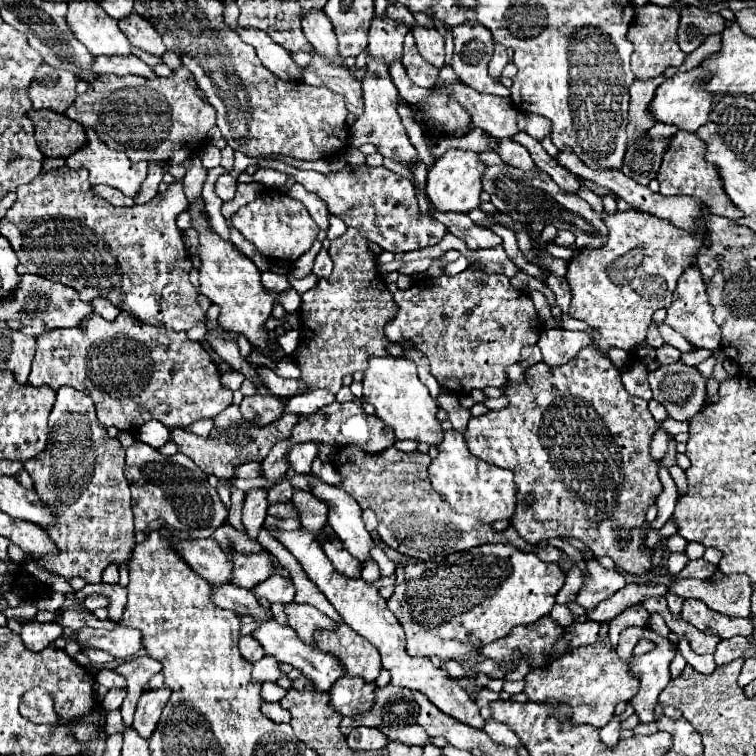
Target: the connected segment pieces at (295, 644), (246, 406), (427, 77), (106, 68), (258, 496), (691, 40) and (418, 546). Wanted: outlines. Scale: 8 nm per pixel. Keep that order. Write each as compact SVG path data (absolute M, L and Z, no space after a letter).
M274 619L256 623L256 625L258 625L258 627L252 631L252 637L254 637L256 641L260 641L260 645L262 645L264 651L266 651L266 655L276 657L280 663L290 663L292 667L300 669L306 677L312 679L312 683L314 683L314 687L316 687L318 691L328 691L330 685L332 685L336 679L340 679L340 677L344 675L342 665L340 665L330 653L322 653L318 647L312 647L312 645L302 643L302 641L298 639L298 635L294 633L292 627L284 627L284 625L280 625L280 623L276 623Z
M252 395L252 397L242 399L240 411L248 423L262 427L262 425L270 425L272 421L282 417L284 405L274 395Z
M408 33L404 39L404 55L402 55L402 65L410 77L412 83L420 87L432 87L438 79L438 69L434 69L430 63L426 63L414 43L414 37Z
M118 55L96 57L94 73L98 73L98 75L112 73L112 75L118 75L118 77L122 77L122 75L140 75L140 77L146 77L146 79L156 79L154 69L150 65L146 65L136 55L130 55L130 57L118 57Z
M252 489L246 493L244 509L242 509L242 523L244 523L244 529L250 539L256 539L262 529L262 523L266 517L266 505L268 505L266 491Z
M684 7L680 11L680 29L678 43L684 53L692 53L708 35L720 33L726 27L726 21L720 13L710 13L704 9Z
M358 447L338 449L336 453L336 469L342 473L342 487L348 495L352 495L360 509L372 509L378 515L378 535L380 539L418 561L438 561L438 557L450 555L454 551L466 551L484 543L510 543L520 551L534 553L534 547L526 545L516 533L502 535L496 533L490 525L474 521L472 517L464 519L440 497L430 485L430 457L420 451L402 453L396 447L384 449L380 455L368 455Z

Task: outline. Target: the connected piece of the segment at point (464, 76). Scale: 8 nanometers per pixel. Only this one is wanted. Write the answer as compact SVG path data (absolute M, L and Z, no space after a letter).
M464 23L452 29L454 35L454 57L452 69L458 79L478 93L490 93L498 97L508 97L508 89L488 77L488 63L494 53L494 39L492 33L476 23Z

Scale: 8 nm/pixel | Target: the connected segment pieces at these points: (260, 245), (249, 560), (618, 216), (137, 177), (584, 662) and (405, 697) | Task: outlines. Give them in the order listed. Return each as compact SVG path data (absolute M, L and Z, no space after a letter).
M270 189L268 193L262 193L258 199L254 199L252 203L240 207L236 211L236 215L232 217L232 225L250 241L254 243L254 247L268 259L278 261L278 263L288 263L294 265L316 241L318 237L318 225L314 223L314 219L310 217L308 209L288 197L286 193L278 191L278 189Z
M234 553L234 569L232 569L232 585L238 587L254 587L258 581L264 581L264 577L270 577L272 571L272 561L268 555L260 553L260 555L240 555Z
M632 209L632 211L616 211L616 213L606 213L606 211L604 211L604 213L602 213L602 221L604 221L604 225L608 227L608 241L606 241L606 245L600 247L600 249L582 249L582 251L576 251L574 257L568 261L566 281L568 281L570 293L572 293L570 317L586 321L588 325L592 325L592 327L600 333L600 339L594 339L594 345L596 345L600 351L608 353L610 347L620 347L620 349L626 349L628 353L632 353L636 343L644 343L644 341L646 341L646 331L648 331L648 327L650 327L650 323L652 323L652 313L658 311L658 309L662 309L662 307L670 307L670 303L672 303L672 293L674 293L674 289L676 289L676 283L678 283L680 275L682 275L688 267L694 265L700 247L704 247L704 243L706 243L708 231L706 231L706 225L704 225L702 221L696 223L696 229L694 229L694 233L692 233L692 231L678 229L678 227L676 227L672 221L668 221L668 219L658 219L658 217L654 217L654 215L648 215L648 213L642 213L642 211L634 211L634 209Z
M88 129L86 135L88 135L86 147L82 147L82 149L78 149L74 155L70 155L70 157L66 159L66 167L68 167L68 169L74 169L74 171L76 171L76 169L88 169L88 173L90 173L90 183L92 183L92 185L104 183L104 185L110 185L110 187L114 187L114 189L120 189L126 197L136 197L136 195L140 193L140 189L142 189L144 179L146 179L148 163L128 163L126 153L106 147L92 129Z
M596 641L594 645L570 649L564 657L544 669L532 669L526 675L524 693L530 701L568 703L574 709L574 723L590 723L602 727L612 719L614 707L620 701L630 701L638 693L638 679L628 673L628 665L618 659L608 641Z
M388 685L384 689L376 689L374 709L362 715L344 717L340 731L348 735L354 727L378 727L378 729L400 729L416 723L418 705L408 689Z

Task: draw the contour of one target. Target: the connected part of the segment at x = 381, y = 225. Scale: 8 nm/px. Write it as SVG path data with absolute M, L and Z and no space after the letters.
M260 159L260 167L272 167L282 173L290 173L296 177L298 183L302 183L310 193L316 193L320 199L326 201L328 211L336 217L340 217L348 227L354 227L372 243L378 243L382 249L388 249L392 253L400 251L412 251L422 249L428 245L436 245L444 235L446 227L438 221L430 221L420 215L418 201L414 193L414 185L396 175L394 171L370 165L346 165L340 171L332 173L318 173L318 171L300 171L280 161L266 161Z

